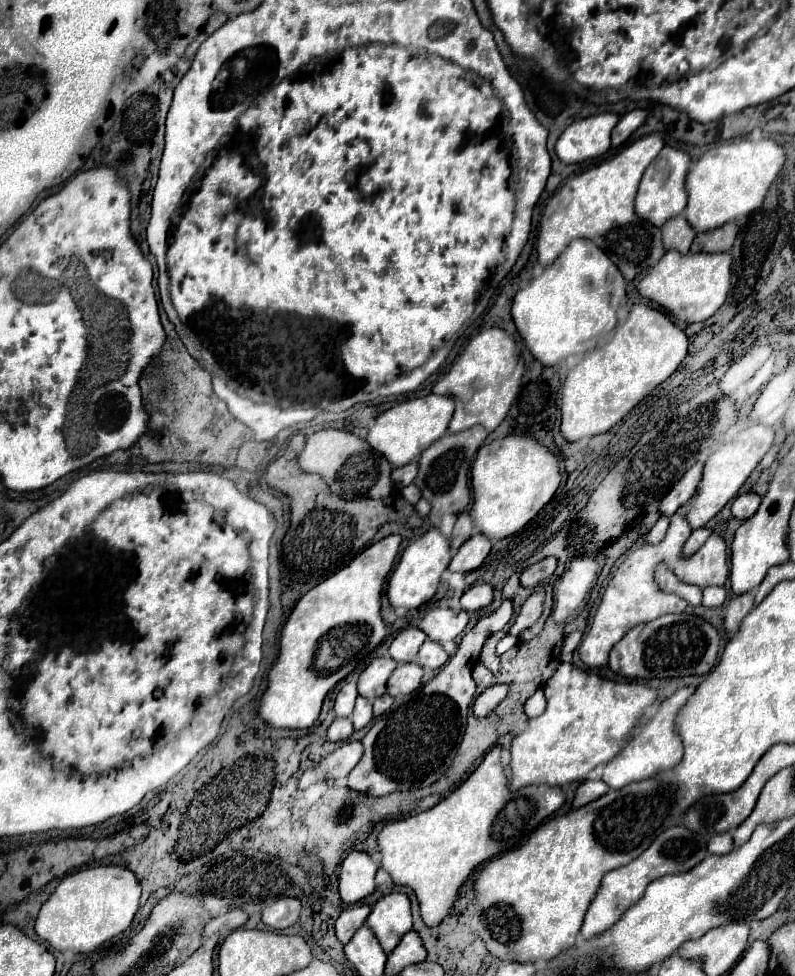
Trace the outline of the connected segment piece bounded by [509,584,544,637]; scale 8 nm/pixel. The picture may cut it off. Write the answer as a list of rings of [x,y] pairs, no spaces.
[[[538,584],[538,586],[534,586],[532,594],[522,604],[522,608],[520,608],[520,612],[516,616],[516,622],[512,624],[514,630],[510,628],[509,634],[518,637],[522,630],[526,630],[532,624],[536,624],[536,620],[542,614],[542,604],[544,604],[544,584]]]

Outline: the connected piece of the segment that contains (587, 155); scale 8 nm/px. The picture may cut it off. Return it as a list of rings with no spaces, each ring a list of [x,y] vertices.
[[[596,114],[570,124],[556,140],[556,156],[564,164],[576,164],[602,156],[610,148],[610,130],[616,122],[616,114]]]

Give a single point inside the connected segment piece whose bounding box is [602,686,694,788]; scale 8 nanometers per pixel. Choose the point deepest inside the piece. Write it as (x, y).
(656, 747)

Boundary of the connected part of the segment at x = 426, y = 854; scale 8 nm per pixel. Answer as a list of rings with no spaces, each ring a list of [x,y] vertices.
[[[494,746],[484,756],[480,766],[450,796],[446,796],[434,808],[404,820],[388,822],[378,834],[382,868],[392,876],[394,884],[402,884],[414,890],[422,908],[422,920],[430,928],[438,926],[452,912],[460,896],[460,888],[480,864],[484,864],[486,860],[494,858],[500,852],[520,846],[542,824],[542,820],[550,818],[564,804],[564,794],[560,788],[528,786],[522,792],[510,792],[500,764],[500,750],[502,750],[500,746]]]

